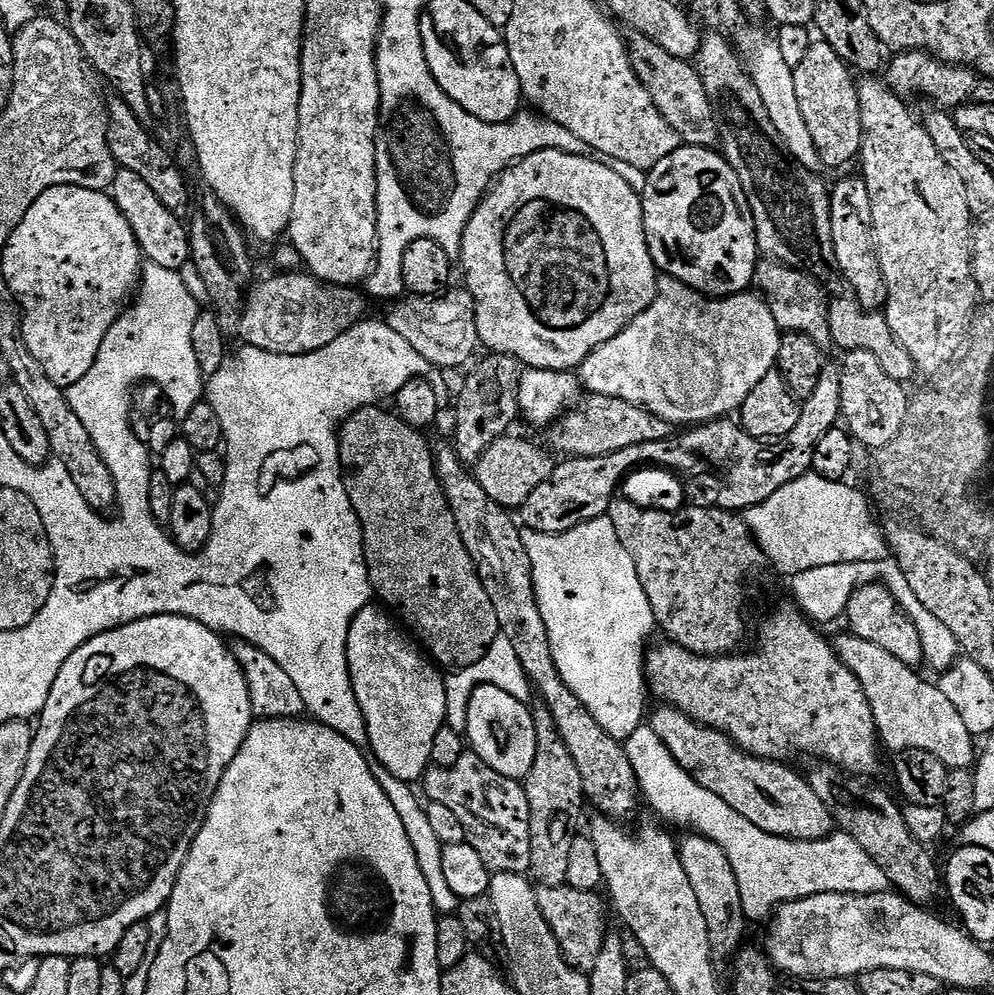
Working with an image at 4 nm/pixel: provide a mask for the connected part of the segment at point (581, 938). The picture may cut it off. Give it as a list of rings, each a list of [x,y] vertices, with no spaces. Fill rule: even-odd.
[[[536,888],[538,910],[542,910],[542,918],[550,926],[558,946],[564,951],[564,958],[571,968],[585,974],[591,972],[594,961],[604,945],[606,929],[604,929],[604,904],[596,892],[563,888]]]

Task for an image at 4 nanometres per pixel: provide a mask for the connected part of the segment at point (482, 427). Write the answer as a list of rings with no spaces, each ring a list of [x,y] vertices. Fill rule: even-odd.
[[[489,353],[465,380],[456,404],[456,420],[454,422],[454,438],[452,445],[455,452],[469,468],[475,467],[482,454],[493,445],[498,438],[507,435],[520,416],[520,377],[522,366],[510,355]]]

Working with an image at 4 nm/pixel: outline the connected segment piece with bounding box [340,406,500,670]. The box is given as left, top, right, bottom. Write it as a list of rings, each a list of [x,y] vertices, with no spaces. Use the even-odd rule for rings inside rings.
[[[380,406],[360,408],[357,412],[353,412],[340,426],[340,466],[344,485],[346,486],[346,494],[350,498],[350,506],[354,506],[354,510],[358,514],[358,522],[364,535],[364,561],[366,562],[368,577],[372,583],[373,593],[378,597],[378,600],[380,596],[381,602],[379,601],[379,603],[381,605],[389,604],[389,606],[384,606],[391,609],[403,621],[407,631],[423,645],[427,655],[441,669],[455,670],[472,667],[487,654],[491,643],[500,634],[498,614],[494,614],[494,602],[490,602],[490,594],[486,594],[486,586],[482,586],[482,578],[478,578],[478,570],[474,566],[474,562],[458,534],[458,526],[454,522],[454,514],[450,510],[448,499],[442,490],[440,480],[436,477],[436,457],[433,445],[431,443],[428,445],[428,440],[424,437],[427,435],[423,431],[410,427],[406,422],[402,422],[395,411],[388,410],[388,412],[383,412],[382,409],[383,407]]]

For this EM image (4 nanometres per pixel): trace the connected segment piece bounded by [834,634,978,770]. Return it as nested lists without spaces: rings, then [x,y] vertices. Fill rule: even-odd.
[[[843,634],[834,640],[834,647],[842,662],[862,682],[862,690],[870,702],[872,717],[876,723],[876,734],[879,743],[889,753],[905,752],[908,748],[914,750],[926,750],[926,754],[934,754],[948,768],[971,769],[978,759],[978,744],[970,730],[966,728],[958,710],[954,704],[942,694],[942,690],[931,680],[923,680],[915,667],[909,666],[906,662],[898,662],[894,654],[882,650],[882,646],[874,646],[874,642],[866,642],[866,638],[858,638],[851,634]]]

